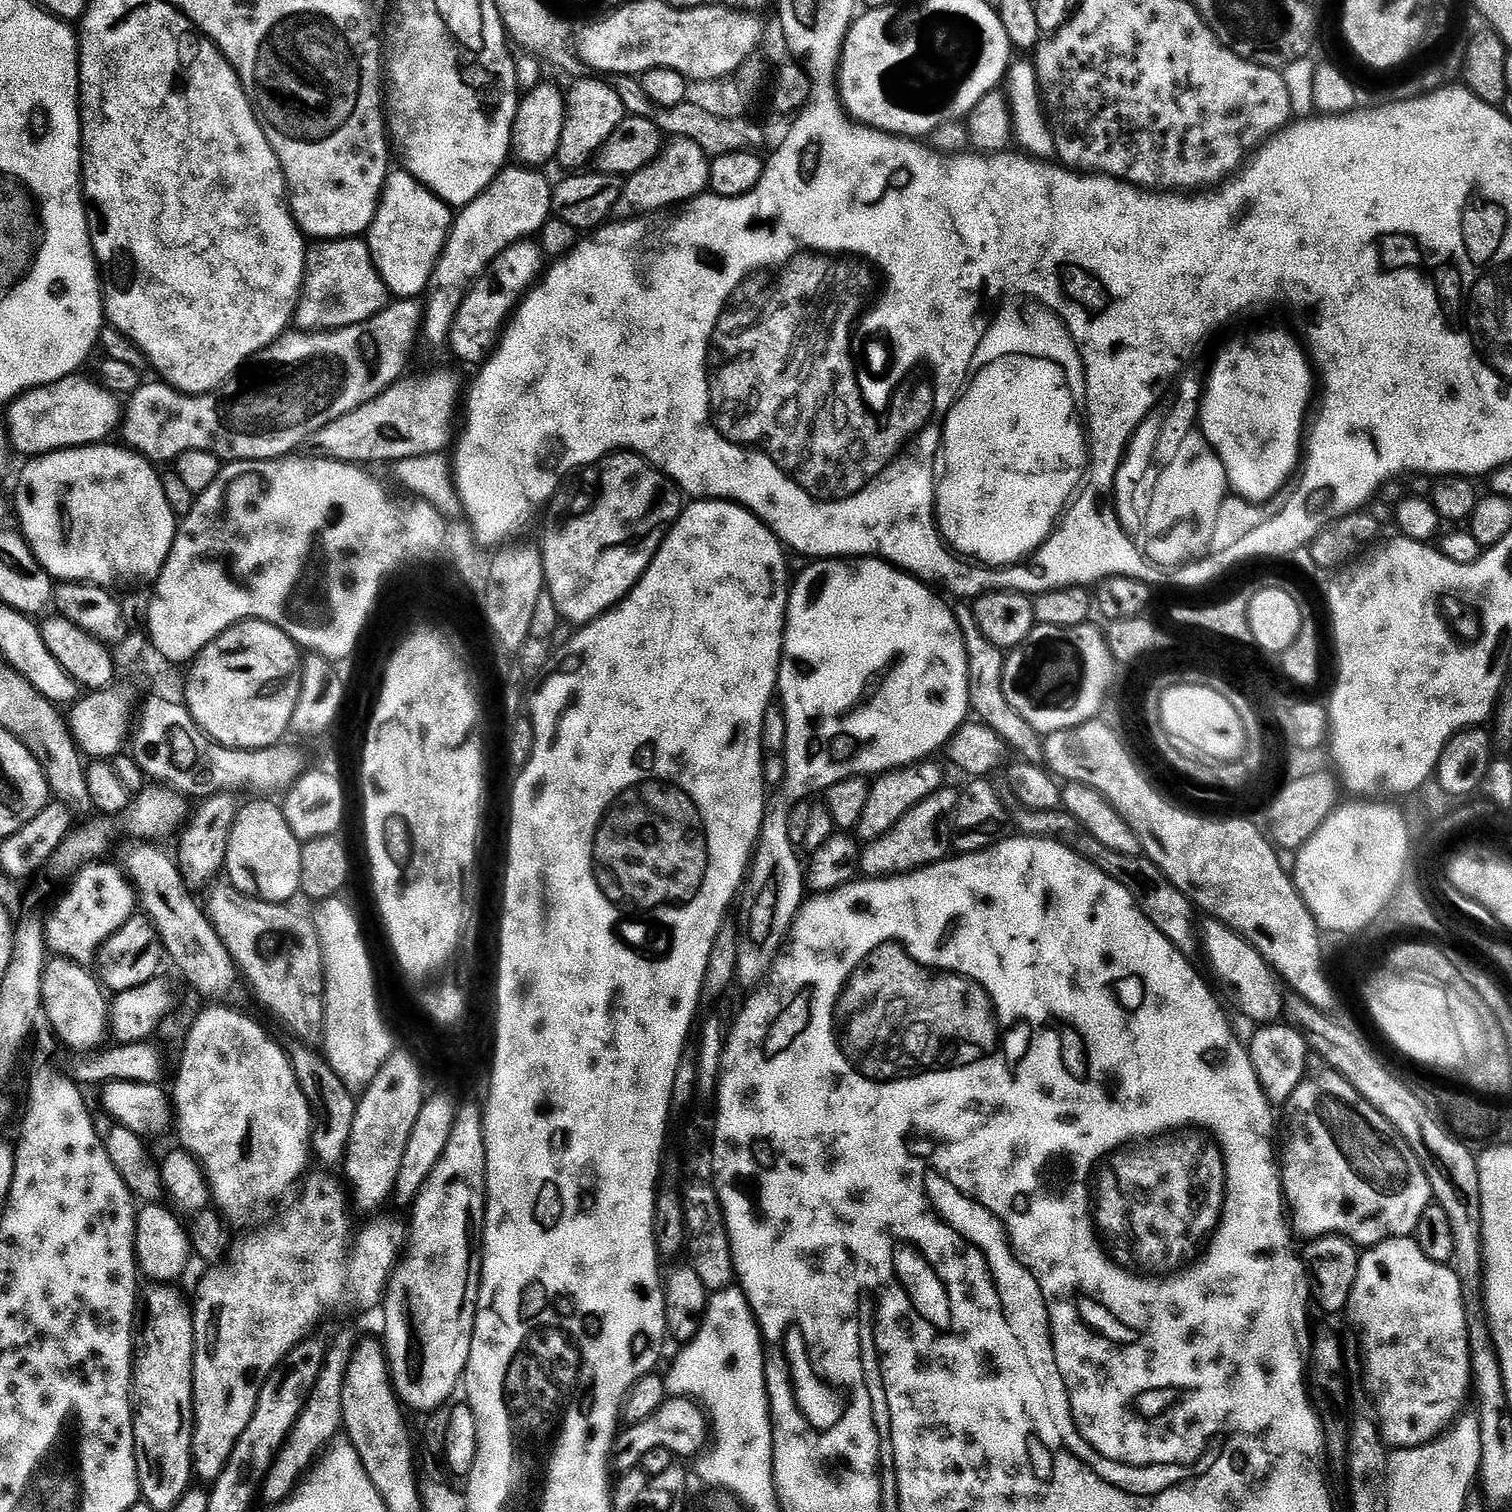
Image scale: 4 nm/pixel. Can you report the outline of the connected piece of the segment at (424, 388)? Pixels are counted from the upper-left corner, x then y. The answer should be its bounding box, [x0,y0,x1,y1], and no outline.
[314,368,462,466]

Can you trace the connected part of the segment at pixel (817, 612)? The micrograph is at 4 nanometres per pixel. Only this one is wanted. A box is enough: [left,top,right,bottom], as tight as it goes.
[738,558,969,924]

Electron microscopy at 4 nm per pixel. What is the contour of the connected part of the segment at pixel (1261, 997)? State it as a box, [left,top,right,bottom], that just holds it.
[1202,919,1282,1026]

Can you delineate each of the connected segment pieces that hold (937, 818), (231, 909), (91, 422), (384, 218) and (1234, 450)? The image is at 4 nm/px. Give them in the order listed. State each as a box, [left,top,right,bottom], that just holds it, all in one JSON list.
[[860,786,960,878],[208,886,324,1042],[6,374,122,458],[366,170,454,298],[1204,332,1314,501]]

